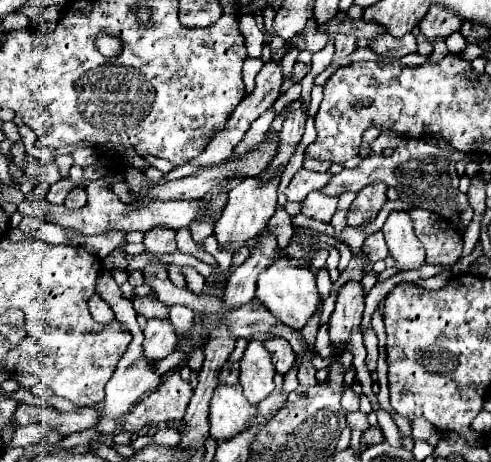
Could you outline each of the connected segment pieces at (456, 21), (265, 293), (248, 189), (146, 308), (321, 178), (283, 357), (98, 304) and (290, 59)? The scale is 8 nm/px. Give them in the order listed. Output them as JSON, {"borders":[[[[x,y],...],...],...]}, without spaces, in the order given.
{"borders":[[[[432,5],[430,7],[426,17],[420,21],[418,29],[434,47],[434,51],[430,53],[432,63],[440,61],[448,53],[446,39],[448,39],[448,35],[458,31],[460,25],[462,25],[462,19],[454,11],[442,7],[442,5]]],[[[284,257],[276,259],[264,273],[260,273],[256,297],[278,321],[294,329],[302,329],[308,323],[308,319],[316,313],[320,303],[314,275],[306,267],[292,267],[290,259]]],[[[276,175],[266,185],[260,185],[256,177],[242,179],[240,183],[236,183],[236,187],[228,193],[228,203],[226,203],[220,219],[214,225],[214,237],[218,241],[220,251],[228,251],[232,255],[238,255],[246,247],[246,243],[264,229],[266,221],[274,215],[274,209],[276,209],[278,183],[280,183],[280,175]]],[[[146,295],[146,297],[134,297],[134,309],[138,315],[144,315],[146,319],[152,317],[168,317],[168,307],[160,303],[156,297]]],[[[300,169],[294,179],[290,181],[288,189],[286,189],[286,197],[288,201],[304,201],[304,197],[314,191],[314,189],[322,189],[328,181],[330,181],[330,173],[316,173],[316,171],[308,171],[308,169]]],[[[268,339],[268,341],[264,341],[264,347],[270,351],[272,363],[274,363],[278,373],[284,375],[294,367],[296,355],[294,355],[294,351],[286,339]]],[[[92,295],[90,301],[88,301],[88,307],[90,307],[92,319],[98,321],[98,323],[104,323],[106,325],[106,323],[112,323],[116,319],[112,307],[100,295]]],[[[292,48],[282,58],[281,63],[282,63],[283,79],[292,73],[294,65],[296,63],[296,58],[298,57],[299,53],[300,51],[298,51],[295,48]]]]}

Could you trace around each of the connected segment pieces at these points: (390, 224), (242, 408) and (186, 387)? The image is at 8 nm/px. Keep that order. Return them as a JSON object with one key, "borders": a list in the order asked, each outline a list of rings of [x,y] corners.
{"borders":[[[[392,211],[382,227],[390,255],[396,261],[396,269],[420,269],[424,265],[424,247],[414,235],[412,221],[404,211]]],[[[218,385],[210,401],[210,437],[228,441],[240,435],[256,413],[258,405],[250,405],[240,385]]],[[[178,369],[168,371],[162,377],[158,389],[148,393],[128,415],[124,421],[126,431],[140,431],[144,423],[160,423],[170,419],[182,419],[186,413],[186,405],[192,397],[190,381],[184,381]]]]}

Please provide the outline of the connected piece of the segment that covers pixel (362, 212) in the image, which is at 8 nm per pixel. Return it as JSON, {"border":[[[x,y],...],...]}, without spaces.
{"border":[[[382,181],[370,183],[366,185],[358,197],[354,199],[354,203],[350,205],[350,215],[348,215],[348,225],[352,227],[360,227],[362,223],[370,223],[376,219],[378,211],[382,209],[382,205],[388,201],[386,199],[386,185]]]}

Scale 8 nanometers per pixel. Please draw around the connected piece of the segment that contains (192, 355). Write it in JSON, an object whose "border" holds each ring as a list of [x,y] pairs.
{"border":[[[194,347],[190,353],[188,353],[188,365],[192,371],[200,371],[202,369],[202,359],[204,359],[204,351],[202,347]]]}

